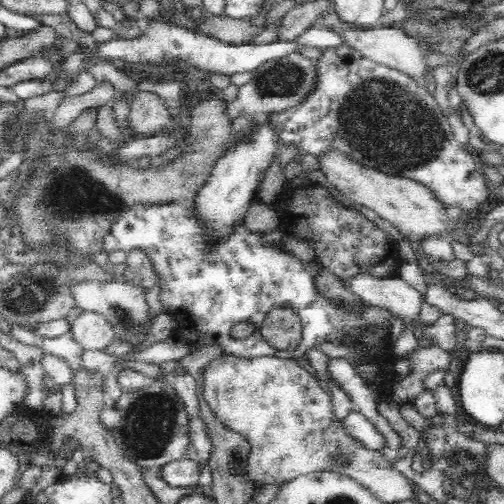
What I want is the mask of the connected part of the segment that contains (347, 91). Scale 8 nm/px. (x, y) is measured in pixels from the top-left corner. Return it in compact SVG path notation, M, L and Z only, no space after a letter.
M346 44L334 50L324 51L324 56L318 62L318 69L320 69L320 82L316 86L316 90L300 104L300 106L289 107L280 112L280 114L272 114L263 117L267 121L267 128L271 130L273 139L281 145L297 145L307 153L312 154L320 159L326 157L329 153L340 153L344 155L344 159L360 165L362 167L374 170L378 173L386 174L387 176L396 176L399 178L408 178L409 180L421 183L422 185L430 188L435 194L439 195L441 200L446 201L449 208L459 207L464 212L474 212L478 209L478 205L488 198L488 190L486 188L486 176L480 175L478 172L478 158L476 152L472 151L469 147L462 146L454 138L452 129L449 126L448 117L444 116L444 110L440 109L440 102L428 92L425 85L421 81L416 81L407 74L400 71L388 68L385 64L372 62L369 58L364 57L359 50Z

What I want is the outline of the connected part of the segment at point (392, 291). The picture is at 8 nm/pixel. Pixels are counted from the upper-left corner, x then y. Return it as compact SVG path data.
M357 274L346 281L347 286L356 294L366 305L384 308L389 312L389 316L397 318L401 322L401 329L394 342L394 354L398 359L405 358L416 354L416 350L421 348L418 345L419 339L414 337L415 322L420 316L420 308L422 308L422 294L404 282L400 277L384 278L384 281L374 280L367 274Z

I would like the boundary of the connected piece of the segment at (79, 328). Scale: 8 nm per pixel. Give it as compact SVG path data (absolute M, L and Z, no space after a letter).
M82 311L72 322L74 339L86 350L102 350L116 339L116 327L105 316Z

